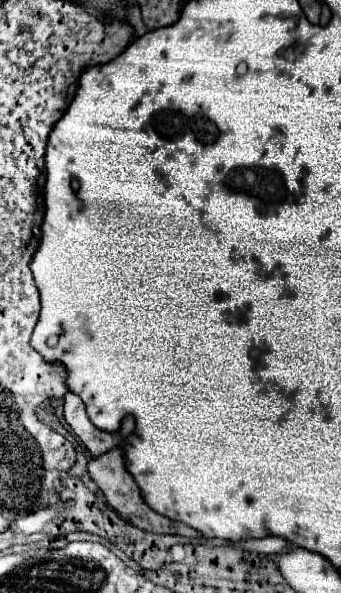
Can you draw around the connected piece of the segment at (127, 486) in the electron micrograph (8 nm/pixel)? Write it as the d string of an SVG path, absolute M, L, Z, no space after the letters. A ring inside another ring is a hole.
M119 447L95 457L93 461L89 461L89 475L95 481L95 485L101 489L101 493L105 495L107 503L111 505L113 511L117 511L125 521L131 521L131 525L137 525L139 529L151 531L151 533L167 533L167 535L183 535L183 537L203 537L197 529L179 523L179 521L171 521L159 513L155 513L151 507L147 507L147 503L143 501L139 487L135 483L135 479L131 477L131 473L125 467L125 459L123 453L119 451Z

